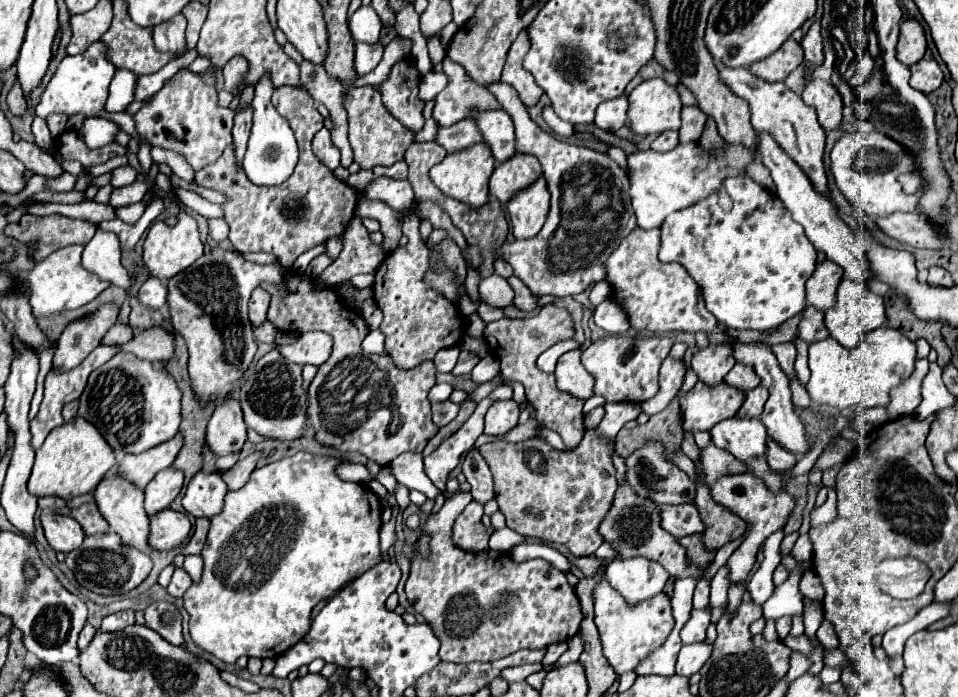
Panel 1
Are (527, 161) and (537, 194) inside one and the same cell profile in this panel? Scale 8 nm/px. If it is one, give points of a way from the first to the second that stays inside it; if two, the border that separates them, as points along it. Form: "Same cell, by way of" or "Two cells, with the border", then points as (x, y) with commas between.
Two cells, with the border (503, 206), (507, 205), (507, 202), (514, 198), (517, 192), (528, 188), (529, 184), (532, 184), (543, 173)

